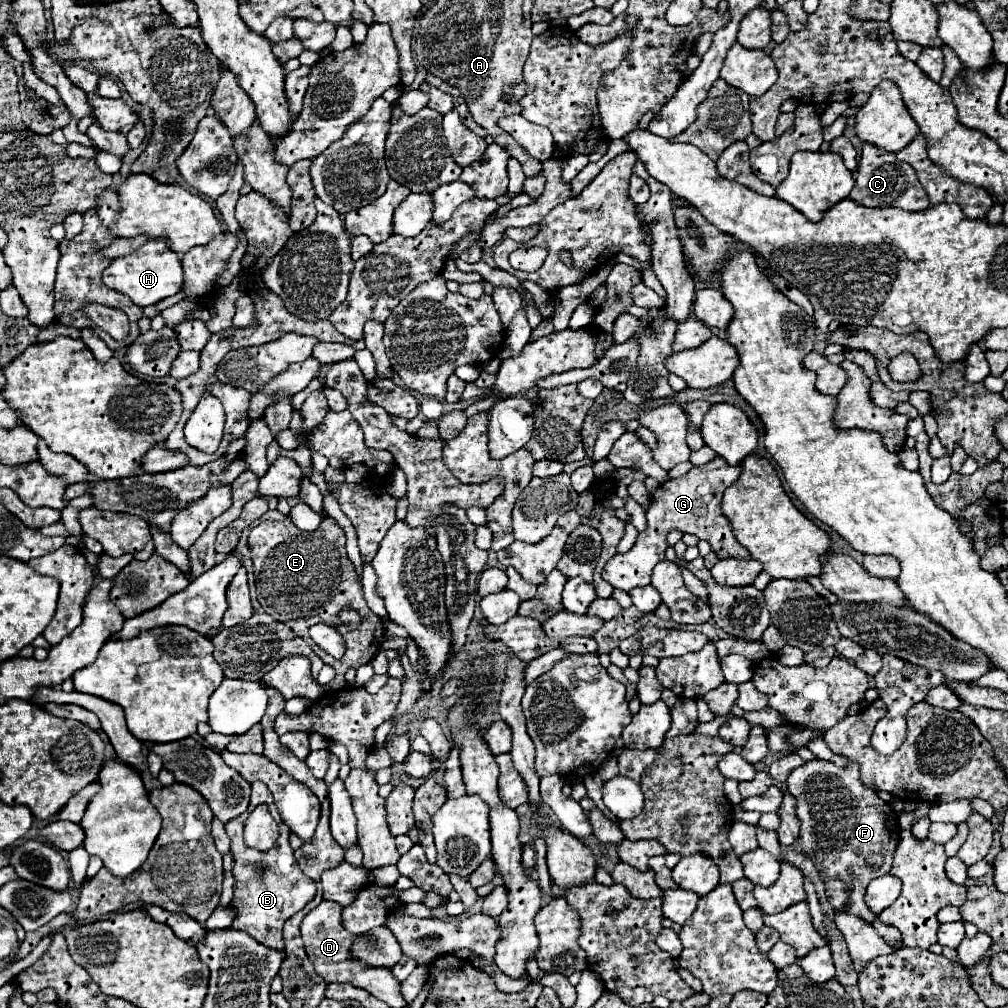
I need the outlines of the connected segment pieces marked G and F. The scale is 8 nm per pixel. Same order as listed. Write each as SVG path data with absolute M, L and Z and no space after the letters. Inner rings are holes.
M716 456L712 462L704 466L694 466L688 476L666 480L664 484L660 484L656 492L650 494L650 502L646 508L646 522L648 522L646 530L638 534L634 546L626 554L616 554L612 556L610 562L606 562L602 570L602 578L610 582L614 588L622 588L626 592L630 592L636 586L650 584L652 568L660 560L664 560L664 550L668 548L666 536L670 530L690 532L702 540L708 540L712 550L718 554L718 558L728 558L728 556L750 558L748 550L736 540L732 524L722 514L722 508L720 508L724 490L736 482L740 472L742 472L740 466L730 466L726 464L724 458Z
M814 758L794 768L786 786L796 798L796 814L802 822L798 844L802 852L812 856L810 860L822 876L830 906L834 912L854 914L872 924L876 914L866 906L864 894L868 882L886 874L892 866L892 854L900 840L898 814L872 788L860 782L860 766L854 760L848 760L848 766L836 766L834 762ZM876 852L882 856L878 868L866 862Z

